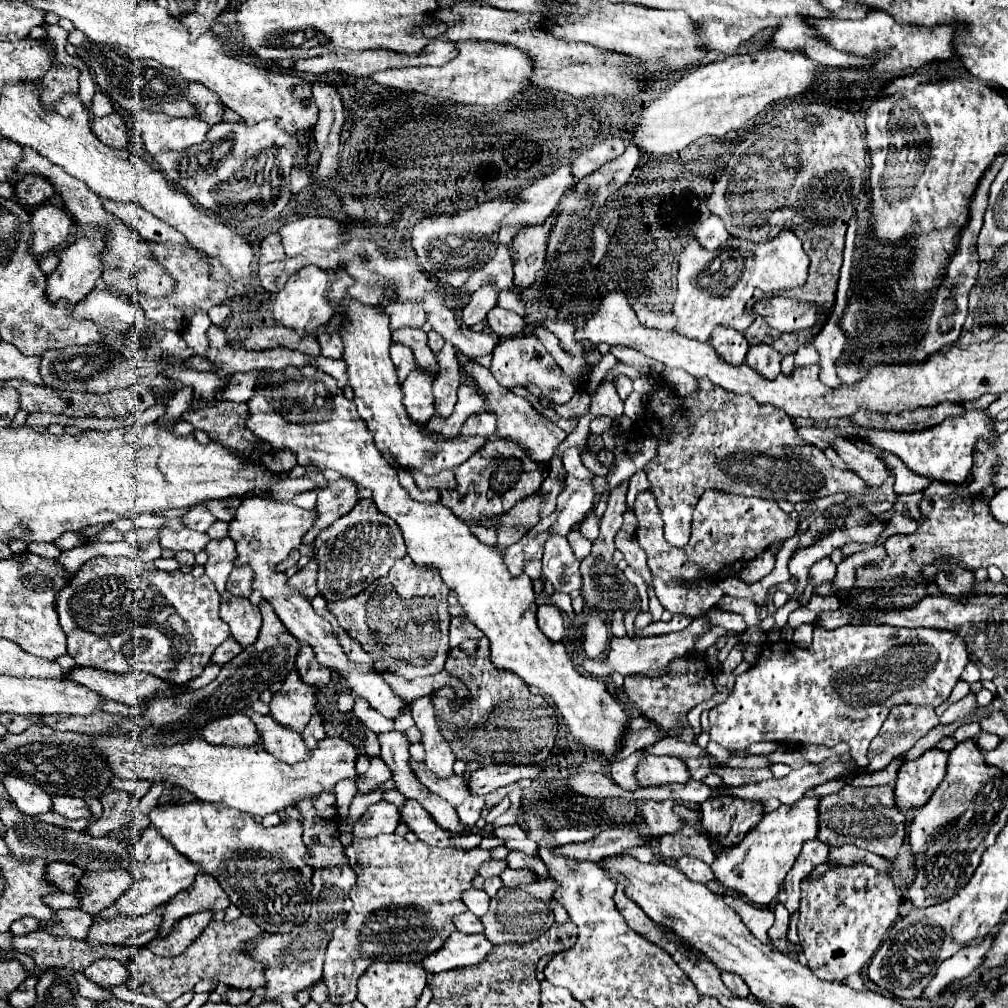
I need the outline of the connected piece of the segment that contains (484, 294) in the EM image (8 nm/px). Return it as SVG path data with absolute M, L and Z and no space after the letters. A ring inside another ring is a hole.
M485 284L483 288L475 290L467 306L463 308L463 324L471 328L477 322L485 320L485 314L497 304L497 296L499 296L499 290L493 284Z

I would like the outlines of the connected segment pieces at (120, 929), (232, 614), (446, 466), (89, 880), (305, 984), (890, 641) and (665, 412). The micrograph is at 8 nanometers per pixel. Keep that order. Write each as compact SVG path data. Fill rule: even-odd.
M163 908L149 912L147 916L117 916L115 920L95 920L87 942L89 944L129 944L129 946L145 946L151 942L159 924L163 922Z
M229 590L221 594L221 618L229 624L233 638L245 648L257 640L261 628L261 614L249 598L235 596Z
M339 274L335 278L335 282L331 284L331 290L329 290L329 298L335 302L335 304L341 304L345 308L345 316L349 320L347 326L341 328L341 338L345 342L345 352L343 352L343 360L347 362L347 374L349 374L349 384L355 392L355 404L357 404L357 412L359 416L367 422L367 426L371 428L373 432L373 438L375 438L375 444L377 448L383 452L389 452L399 468L407 474L413 474L413 472L423 472L425 476L429 476L431 472L441 472L441 470L453 470L453 466L459 466L463 464L463 460L467 460L471 454L475 454L483 444L485 444L485 438L483 436L455 436L455 438L449 438L449 440L433 440L433 436L425 430L425 426L421 424L415 424L409 416L407 416L407 410L403 410L403 392L401 392L401 384L397 380L397 372L395 372L395 366L389 358L389 346L391 346L391 330L389 330L389 316L381 312L381 308L373 308L373 306L365 306L353 298L349 298L347 294L347 288L353 284L353 278L347 276L347 274Z
M117 868L109 872L87 872L81 878L81 886L87 890L81 898L81 908L93 916L103 912L107 906L115 904L125 888L133 882L129 868Z
M305 922L297 928L293 928L289 934L269 934L261 932L253 940L245 942L245 954L249 954L253 960L259 960L263 964L263 976L265 976L265 1002L277 1002L277 996L281 994L297 994L301 990L311 988L323 978L323 958L325 948L329 942L329 934L319 928L313 922Z
M847 624L847 626L841 626L837 630L823 630L823 628L815 628L813 632L813 642L809 648L799 648L795 646L793 642L773 642L773 644L767 644L763 646L761 650L761 656L757 660L755 666L751 666L747 672L739 674L737 680L735 680L735 686L733 686L733 692L729 694L729 698L711 708L709 712L709 724L711 724L711 740L721 744L723 748L727 750L745 750L747 746L755 744L755 742L783 742L783 744L793 744L793 746L801 746L801 744L823 744L823 746L835 746L839 742L847 742L849 744L849 754L851 758L859 764L859 766L867 766L867 748L871 744L871 740L879 734L887 714L891 712L893 706L899 706L899 704L905 704L905 702L921 702L923 706L941 706L955 682L959 680L963 668L967 666L969 662L969 652L967 652L967 644L963 644L963 636L959 636L959 632L939 632L937 628L895 628L895 626L887 626L887 624Z
M699 380L699 390L691 396L677 396L665 384L657 386L647 400L645 420L637 432L659 440L659 452L645 466L645 472L663 512L665 538L677 548L689 542L691 510L699 494L711 488L789 502L817 500L833 492L867 492L863 478L851 470L835 468L823 450L801 440L785 412L759 406L751 396L727 392L711 380ZM687 416L693 424L685 420Z

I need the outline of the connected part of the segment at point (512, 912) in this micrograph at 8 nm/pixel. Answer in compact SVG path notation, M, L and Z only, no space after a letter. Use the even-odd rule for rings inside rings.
M551 876L543 878L539 882L533 882L533 884L523 884L523 888L515 888L515 890L501 888L491 898L491 906L489 906L487 914L481 916L481 922L485 926L483 934L493 944L507 944L507 942L525 944L525 942L539 938L543 932L547 932L555 924L555 914L551 910L551 900L553 900L555 888L559 888L559 884L555 884L555 880L551 880ZM521 934L527 938L519 938Z

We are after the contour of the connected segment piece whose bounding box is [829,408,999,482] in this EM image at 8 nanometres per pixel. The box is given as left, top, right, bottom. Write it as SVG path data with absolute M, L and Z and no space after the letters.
M987 408L967 410L961 416L951 416L951 418L943 420L941 424L935 424L927 430L917 430L917 432L861 428L849 416L829 420L829 426L835 426L835 432L839 432L839 434L853 434L853 436L859 436L865 444L871 444L879 450L893 452L913 472L927 476L931 480L943 480L943 482L965 482L965 478L967 478L967 474L971 472L971 466L973 466L973 452L975 452L977 440L983 438L987 442L993 442L999 436L995 432L995 418L989 416Z

